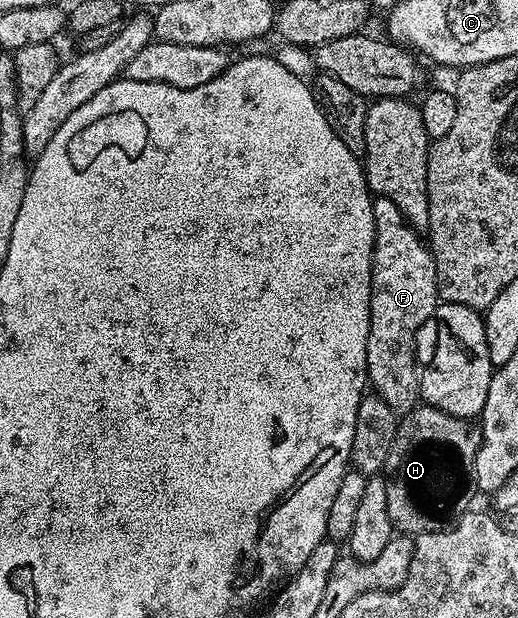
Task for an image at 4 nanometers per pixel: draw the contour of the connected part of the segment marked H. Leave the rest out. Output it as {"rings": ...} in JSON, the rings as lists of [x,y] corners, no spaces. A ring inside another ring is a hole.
{"rings":[[[418,404],[411,412],[400,415],[395,444],[383,471],[387,484],[387,516],[391,516],[394,531],[405,536],[430,534],[450,526],[468,513],[469,501],[475,495],[473,465],[481,447],[481,427],[476,421],[451,416],[434,406]]]}

